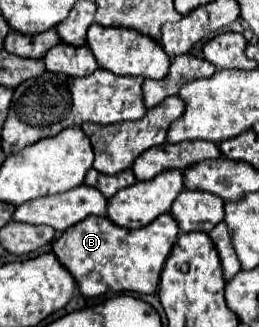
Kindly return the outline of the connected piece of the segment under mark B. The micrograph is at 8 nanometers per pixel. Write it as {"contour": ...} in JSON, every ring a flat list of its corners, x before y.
{"contour":[[165,213,151,225,141,229,123,229,109,217,87,217,79,225,63,231,53,241,53,251,65,269,73,275,85,297,99,297,109,293,155,293,159,287,163,265,177,241,179,227,175,219]]}

